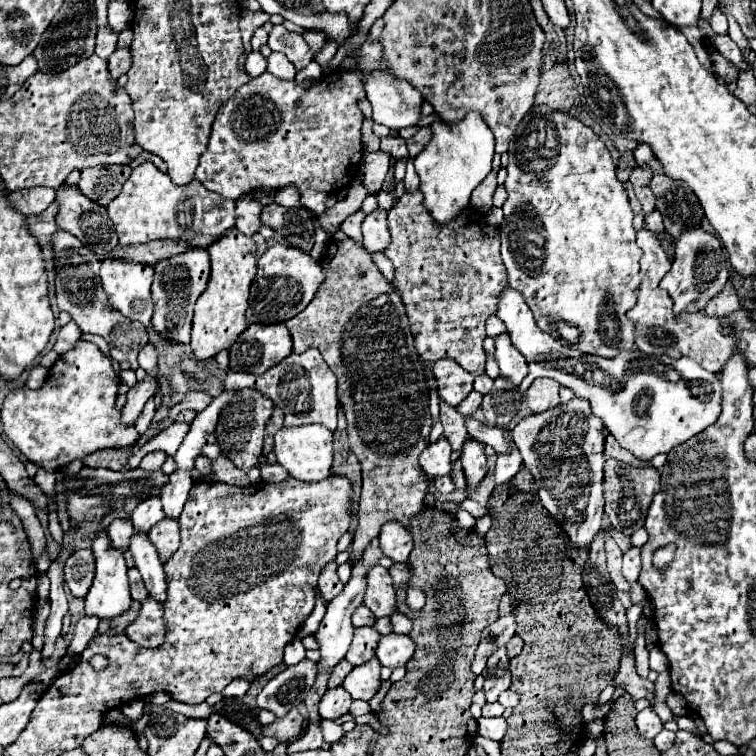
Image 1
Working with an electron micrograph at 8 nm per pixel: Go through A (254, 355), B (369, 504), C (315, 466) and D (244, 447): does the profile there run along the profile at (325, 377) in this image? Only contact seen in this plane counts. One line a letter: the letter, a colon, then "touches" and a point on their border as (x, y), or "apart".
A: touches (266, 369)
B: touches (328, 368)
C: touches (310, 423)
D: touches (260, 392)

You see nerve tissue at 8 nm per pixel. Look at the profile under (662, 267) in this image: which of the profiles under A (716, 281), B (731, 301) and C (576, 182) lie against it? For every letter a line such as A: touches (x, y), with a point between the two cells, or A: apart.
A: touches (670, 295)
B: touches (720, 316)
C: touches (637, 290)

